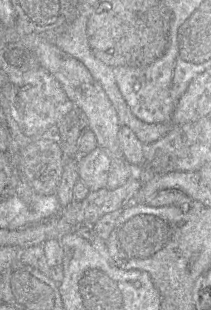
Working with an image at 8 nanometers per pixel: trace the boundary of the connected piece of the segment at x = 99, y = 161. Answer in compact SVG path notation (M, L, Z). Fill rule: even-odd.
M98 146L90 153L79 156L79 179L85 183L90 192L105 188L111 165L112 158Z

